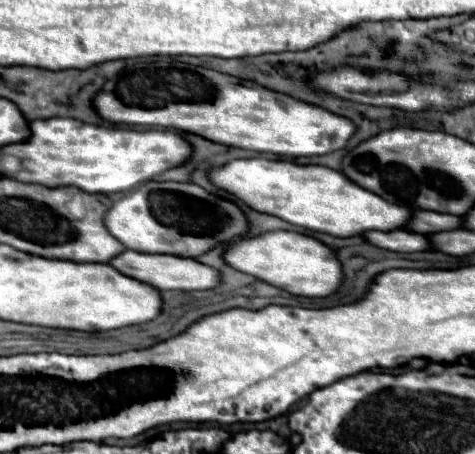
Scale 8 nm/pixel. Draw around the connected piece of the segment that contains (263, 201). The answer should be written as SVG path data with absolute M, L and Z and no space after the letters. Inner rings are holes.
M265 158L251 160L233 160L221 168L209 172L209 178L215 186L239 196L247 206L257 212L273 214L289 224L307 228L311 232L325 232L339 238L363 236L371 232L371 226L387 226L379 232L391 232L405 228L413 216L413 208L395 206L385 202L377 194L363 190L349 182L349 178L331 168L323 168L317 164L299 166L293 162L269 162ZM325 222L339 222L335 226L323 226Z

